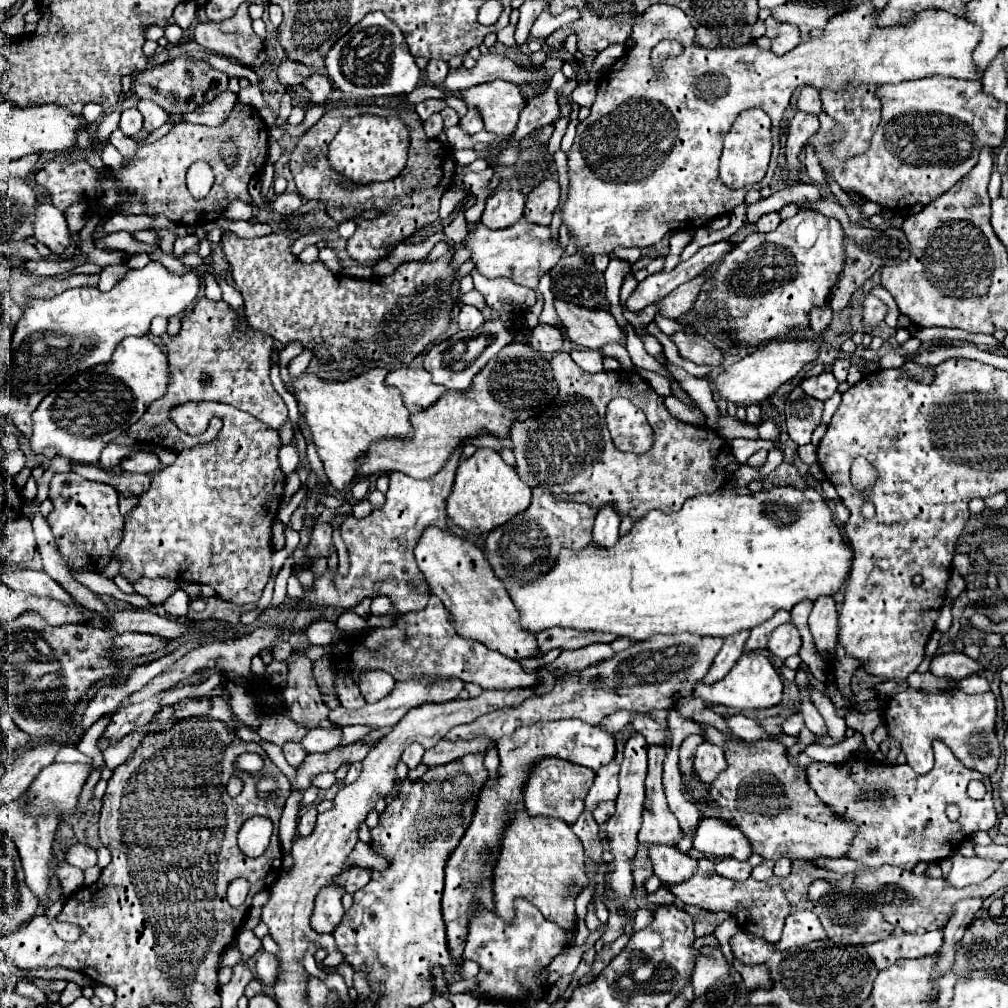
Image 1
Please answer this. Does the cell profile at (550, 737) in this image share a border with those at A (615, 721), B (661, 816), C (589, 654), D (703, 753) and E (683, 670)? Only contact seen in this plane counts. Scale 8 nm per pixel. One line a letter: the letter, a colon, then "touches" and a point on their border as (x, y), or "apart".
A: touches (605, 730)
B: apart
C: apart
D: apart
E: touches (547, 721)

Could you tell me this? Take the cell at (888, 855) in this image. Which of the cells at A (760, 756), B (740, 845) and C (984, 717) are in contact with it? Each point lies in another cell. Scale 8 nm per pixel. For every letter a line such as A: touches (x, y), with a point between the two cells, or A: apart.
A: touches (831, 810)
B: apart
C: touches (952, 753)

